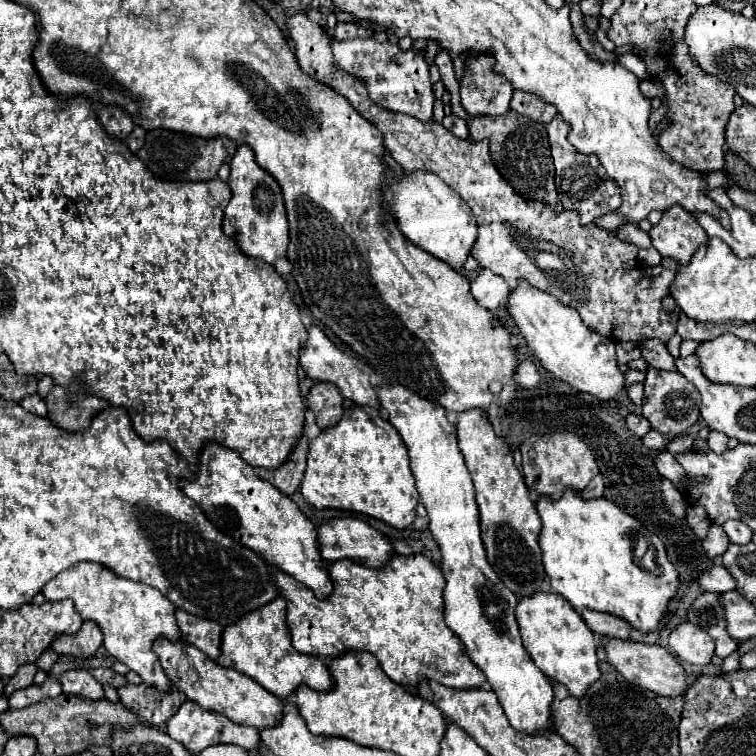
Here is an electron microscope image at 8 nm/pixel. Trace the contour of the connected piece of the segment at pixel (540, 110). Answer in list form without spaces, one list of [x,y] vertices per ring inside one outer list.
[[[514,91],[510,109],[514,109],[516,113],[534,119],[534,121],[542,121],[542,123],[550,123],[554,119],[554,115],[558,113],[554,105],[546,103],[544,99],[540,99],[534,93],[526,93],[526,91]]]

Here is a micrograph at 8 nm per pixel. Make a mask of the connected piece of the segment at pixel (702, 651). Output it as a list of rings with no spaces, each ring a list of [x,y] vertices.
[[[684,621],[670,631],[668,645],[680,661],[692,665],[708,665],[714,655],[714,641],[710,635],[706,635],[706,631],[692,625],[690,621]]]

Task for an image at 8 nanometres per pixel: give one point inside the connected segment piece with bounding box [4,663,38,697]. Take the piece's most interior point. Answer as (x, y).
(24, 676)

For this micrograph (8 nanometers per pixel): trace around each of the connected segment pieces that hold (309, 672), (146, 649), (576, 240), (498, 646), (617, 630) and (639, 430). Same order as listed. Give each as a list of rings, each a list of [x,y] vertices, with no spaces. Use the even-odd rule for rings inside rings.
[[[276,597],[268,605],[254,609],[242,615],[236,623],[224,627],[220,657],[216,661],[222,667],[234,667],[236,671],[252,677],[266,691],[274,693],[280,699],[288,697],[300,685],[308,685],[316,691],[332,687],[328,665],[322,657],[294,651],[286,627],[286,601],[282,597]]]
[[[82,561],[50,579],[50,583],[42,587],[42,595],[46,597],[46,601],[72,599],[74,609],[82,619],[98,623],[104,633],[104,647],[112,657],[136,671],[146,685],[154,685],[160,691],[170,689],[168,677],[164,675],[158,657],[152,653],[152,641],[158,635],[178,641],[180,635],[174,619],[176,607],[158,589],[118,577],[100,563]]]
[[[296,13],[286,17],[286,27],[292,31],[290,37],[296,45],[296,59],[302,71],[336,89],[364,119],[376,125],[382,131],[384,147],[404,171],[424,169],[438,175],[470,205],[478,221],[478,237],[472,245],[472,257],[484,269],[502,275],[510,289],[516,287],[518,279],[526,279],[540,291],[546,291],[568,307],[574,307],[584,325],[604,337],[614,337],[614,331],[620,327],[620,341],[640,343],[656,337],[662,343],[668,343],[676,333],[680,309],[664,313],[660,299],[670,291],[676,277],[674,269],[666,269],[654,279],[642,277],[636,269],[636,245],[620,241],[614,231],[595,227],[593,223],[584,231],[578,213],[566,209],[556,213],[544,203],[526,203],[526,199],[516,195],[490,163],[486,139],[458,139],[434,119],[424,123],[416,117],[382,109],[370,99],[364,79],[336,67],[332,55],[334,37],[328,35],[322,25],[310,21],[306,13]]]
[[[390,383],[390,385],[378,385],[374,387],[378,401],[382,409],[388,413],[388,421],[396,427],[400,437],[404,439],[408,453],[410,453],[410,467],[416,477],[416,489],[420,493],[420,501],[424,503],[428,511],[428,529],[434,537],[434,541],[440,547],[442,561],[440,569],[446,579],[444,587],[444,619],[446,625],[460,637],[460,641],[466,647],[468,657],[472,663],[484,673],[486,681],[490,683],[490,689],[498,695],[498,701],[510,721],[510,725],[518,731],[536,733],[540,729],[550,727],[550,703],[552,703],[552,685],[550,679],[534,667],[530,655],[522,647],[518,625],[514,619],[514,607],[518,599],[514,593],[502,583],[502,579],[496,575],[496,571],[486,561],[486,549],[480,539],[480,527],[478,527],[478,507],[474,501],[474,485],[472,477],[464,465],[464,457],[456,443],[456,427],[446,419],[446,409],[426,397],[420,397],[418,393]]]
[[[582,609],[582,617],[586,619],[586,625],[598,635],[630,639],[630,635],[634,633],[634,629],[630,627],[630,623],[626,619],[620,619],[612,613],[598,613],[598,611],[590,611],[590,609]]]
[[[634,413],[626,417],[626,425],[628,425],[628,429],[630,429],[634,435],[638,435],[638,437],[644,437],[644,435],[652,429],[646,417],[642,417],[642,415],[634,415]]]

